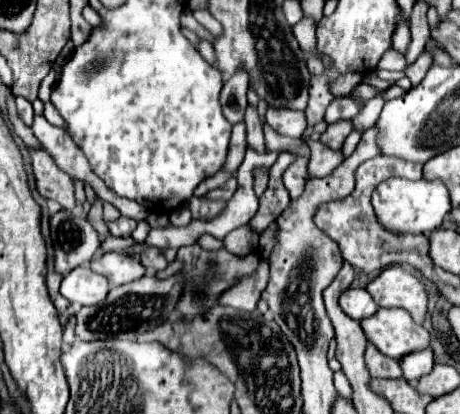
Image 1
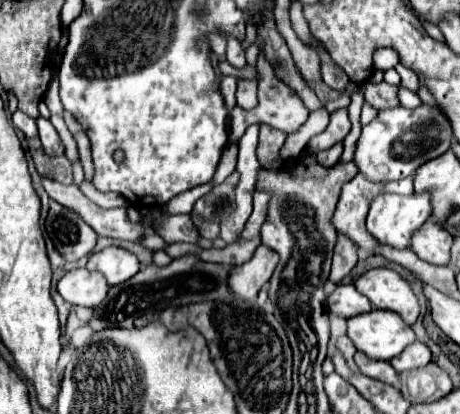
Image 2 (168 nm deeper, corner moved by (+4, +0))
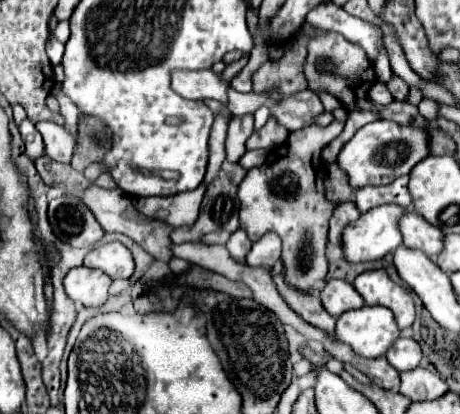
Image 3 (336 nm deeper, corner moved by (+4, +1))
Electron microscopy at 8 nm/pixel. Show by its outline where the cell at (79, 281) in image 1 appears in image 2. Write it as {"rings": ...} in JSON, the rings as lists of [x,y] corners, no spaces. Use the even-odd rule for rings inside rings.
{"rings":[[[72,268],[60,282],[60,296],[74,306],[98,306],[106,292],[110,290],[106,278],[100,272],[90,272],[88,268]]]}

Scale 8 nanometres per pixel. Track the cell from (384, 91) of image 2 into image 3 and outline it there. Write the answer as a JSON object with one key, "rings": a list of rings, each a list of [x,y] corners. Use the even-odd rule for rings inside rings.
{"rings":[[[396,75],[386,83],[386,87],[388,87],[388,91],[392,93],[392,97],[394,97],[394,99],[404,101],[404,99],[406,99],[406,95],[408,95],[408,85],[406,85],[400,77],[396,77]]]}

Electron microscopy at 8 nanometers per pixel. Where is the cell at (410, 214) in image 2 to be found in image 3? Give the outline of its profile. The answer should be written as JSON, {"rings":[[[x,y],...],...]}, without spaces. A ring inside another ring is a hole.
{"rings":[[[378,205],[366,213],[360,215],[358,221],[354,221],[350,227],[346,227],[342,235],[342,249],[344,257],[352,263],[360,261],[376,261],[382,259],[388,253],[394,253],[402,245],[402,233],[400,233],[400,219],[406,215],[406,209],[400,205]]]}

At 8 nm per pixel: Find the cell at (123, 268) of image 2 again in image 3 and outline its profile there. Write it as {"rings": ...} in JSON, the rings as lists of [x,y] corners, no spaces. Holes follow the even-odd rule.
{"rings":[[[108,243],[108,245],[94,247],[86,255],[84,265],[102,269],[112,279],[130,279],[134,273],[132,253],[122,243]]]}

